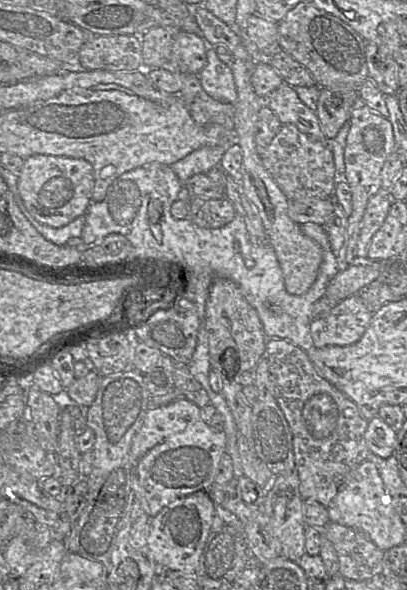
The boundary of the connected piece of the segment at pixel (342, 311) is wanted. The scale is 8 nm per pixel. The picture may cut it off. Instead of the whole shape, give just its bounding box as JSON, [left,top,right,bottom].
[310,295,373,346]

